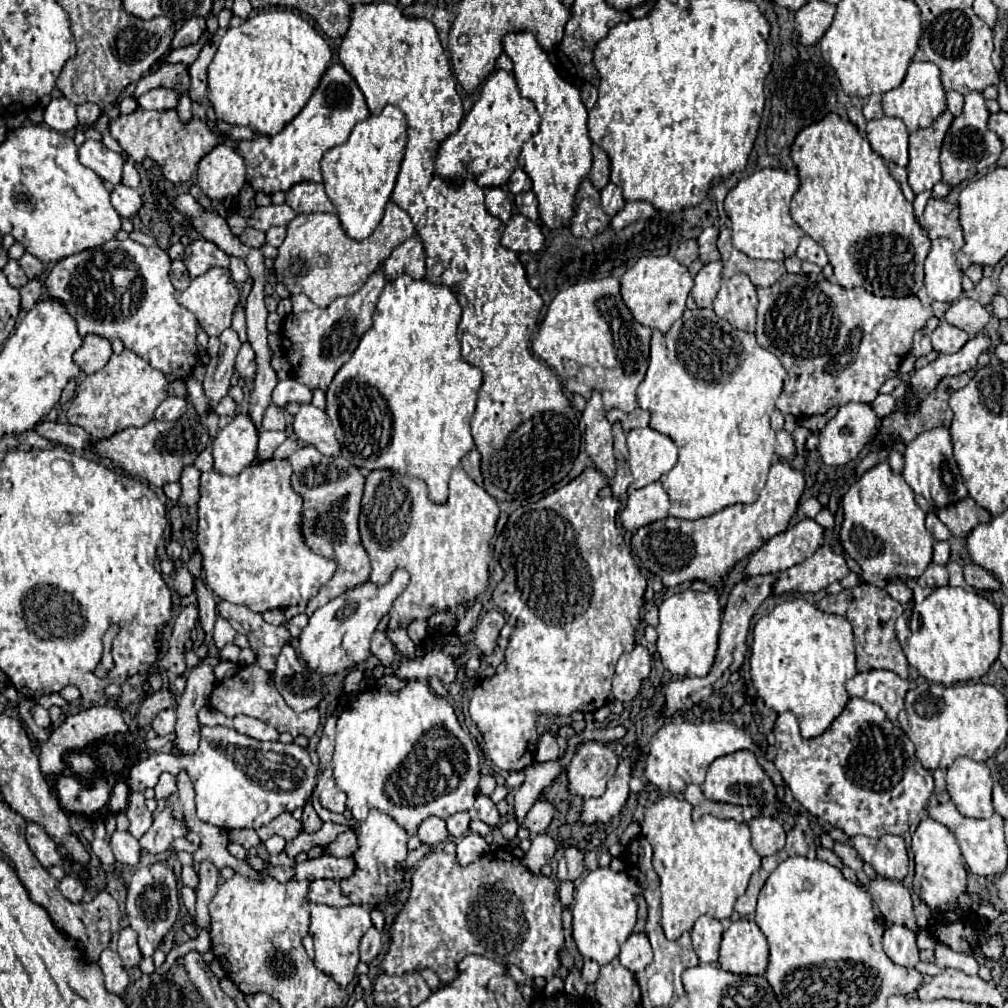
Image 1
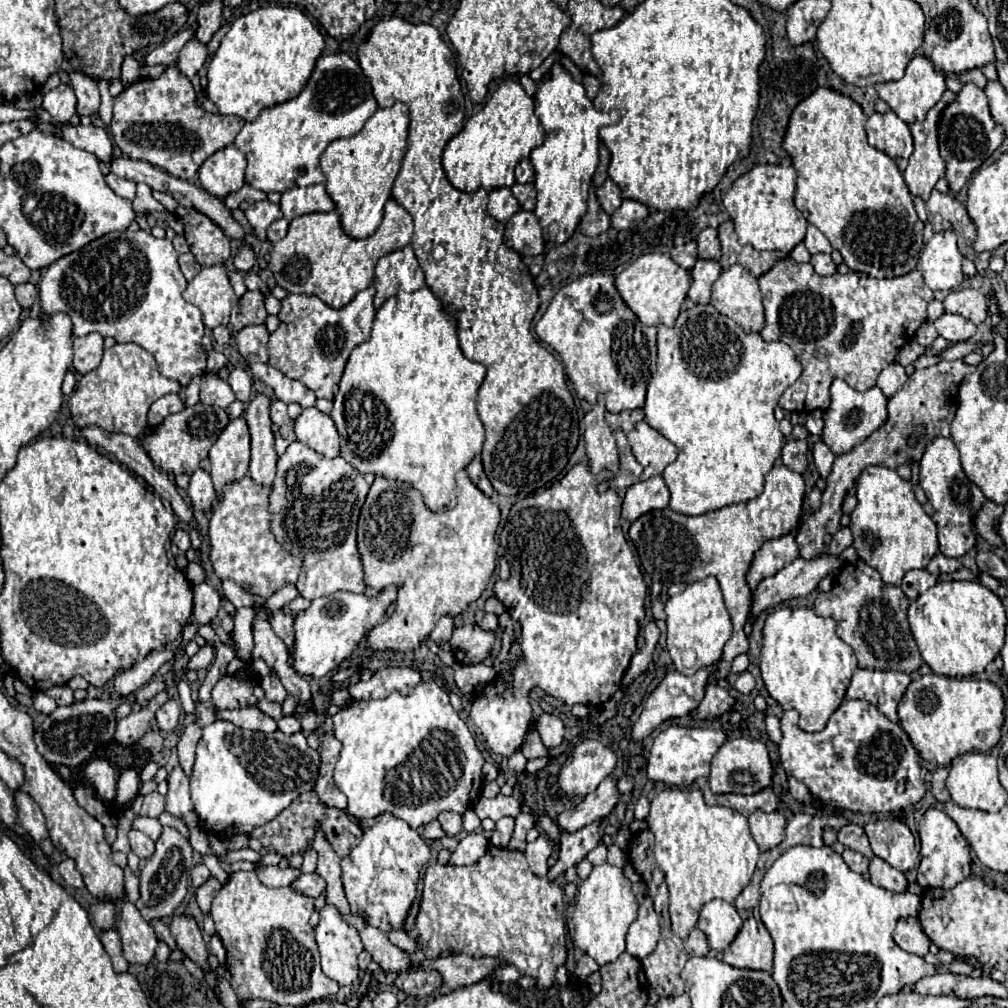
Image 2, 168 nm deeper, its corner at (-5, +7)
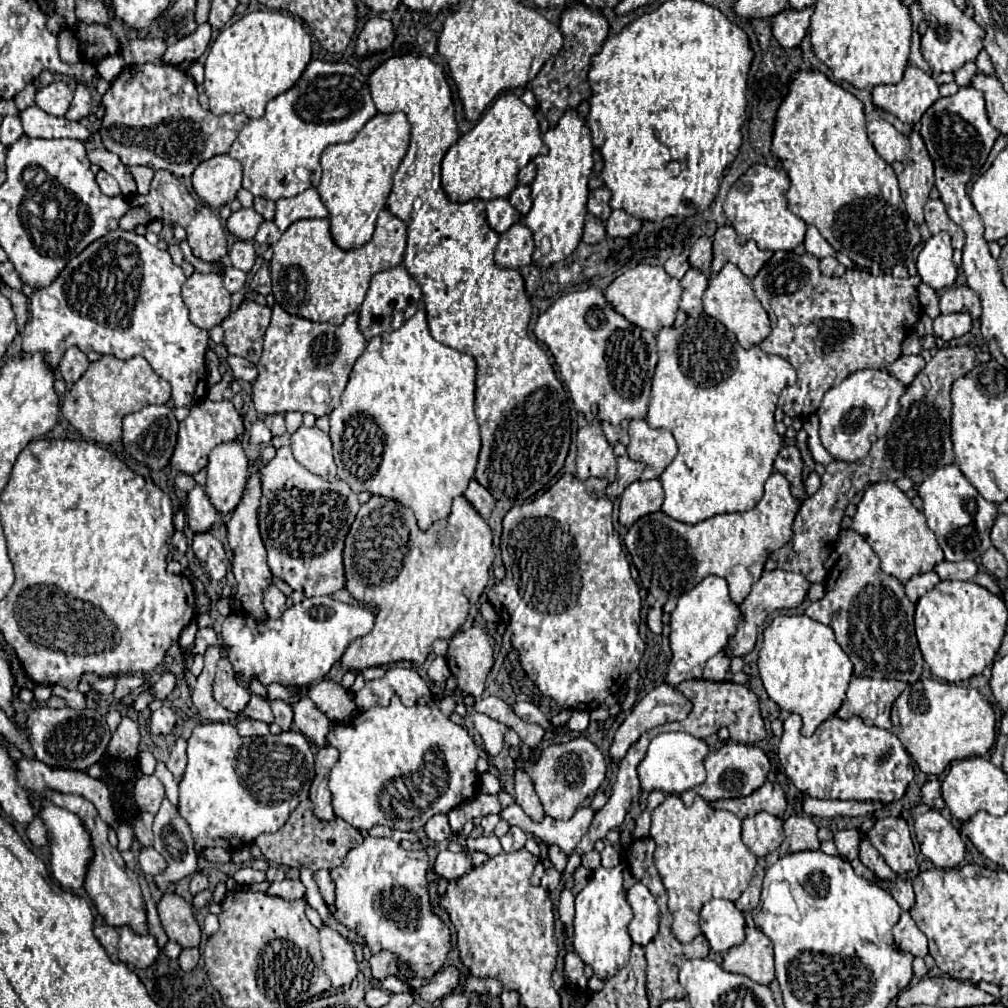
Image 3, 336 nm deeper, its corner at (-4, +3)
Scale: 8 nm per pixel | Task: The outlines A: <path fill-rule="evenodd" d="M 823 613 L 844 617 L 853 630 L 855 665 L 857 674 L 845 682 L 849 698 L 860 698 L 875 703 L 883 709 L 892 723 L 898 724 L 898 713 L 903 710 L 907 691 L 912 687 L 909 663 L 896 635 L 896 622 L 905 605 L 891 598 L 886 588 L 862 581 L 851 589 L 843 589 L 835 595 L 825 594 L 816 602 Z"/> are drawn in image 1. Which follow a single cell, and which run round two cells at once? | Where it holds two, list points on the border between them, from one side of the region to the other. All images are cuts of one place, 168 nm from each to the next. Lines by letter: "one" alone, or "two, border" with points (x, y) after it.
A: two, border (858, 672), (871, 669), (886, 669), (910, 680)

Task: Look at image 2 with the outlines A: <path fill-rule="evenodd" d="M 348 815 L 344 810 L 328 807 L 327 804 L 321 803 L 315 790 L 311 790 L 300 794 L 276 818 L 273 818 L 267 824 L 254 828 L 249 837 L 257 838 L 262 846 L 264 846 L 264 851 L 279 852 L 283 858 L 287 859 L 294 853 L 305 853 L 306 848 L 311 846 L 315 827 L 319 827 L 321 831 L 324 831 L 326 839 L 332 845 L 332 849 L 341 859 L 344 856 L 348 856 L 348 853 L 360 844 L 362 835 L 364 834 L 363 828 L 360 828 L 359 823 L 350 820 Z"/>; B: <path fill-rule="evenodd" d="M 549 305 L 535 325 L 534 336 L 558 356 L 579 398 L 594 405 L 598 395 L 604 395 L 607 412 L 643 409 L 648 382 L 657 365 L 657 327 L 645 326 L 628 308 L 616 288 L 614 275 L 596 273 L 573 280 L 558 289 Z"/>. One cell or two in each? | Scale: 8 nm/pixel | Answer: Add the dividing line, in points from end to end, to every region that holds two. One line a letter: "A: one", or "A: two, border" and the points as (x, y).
A: one
B: one

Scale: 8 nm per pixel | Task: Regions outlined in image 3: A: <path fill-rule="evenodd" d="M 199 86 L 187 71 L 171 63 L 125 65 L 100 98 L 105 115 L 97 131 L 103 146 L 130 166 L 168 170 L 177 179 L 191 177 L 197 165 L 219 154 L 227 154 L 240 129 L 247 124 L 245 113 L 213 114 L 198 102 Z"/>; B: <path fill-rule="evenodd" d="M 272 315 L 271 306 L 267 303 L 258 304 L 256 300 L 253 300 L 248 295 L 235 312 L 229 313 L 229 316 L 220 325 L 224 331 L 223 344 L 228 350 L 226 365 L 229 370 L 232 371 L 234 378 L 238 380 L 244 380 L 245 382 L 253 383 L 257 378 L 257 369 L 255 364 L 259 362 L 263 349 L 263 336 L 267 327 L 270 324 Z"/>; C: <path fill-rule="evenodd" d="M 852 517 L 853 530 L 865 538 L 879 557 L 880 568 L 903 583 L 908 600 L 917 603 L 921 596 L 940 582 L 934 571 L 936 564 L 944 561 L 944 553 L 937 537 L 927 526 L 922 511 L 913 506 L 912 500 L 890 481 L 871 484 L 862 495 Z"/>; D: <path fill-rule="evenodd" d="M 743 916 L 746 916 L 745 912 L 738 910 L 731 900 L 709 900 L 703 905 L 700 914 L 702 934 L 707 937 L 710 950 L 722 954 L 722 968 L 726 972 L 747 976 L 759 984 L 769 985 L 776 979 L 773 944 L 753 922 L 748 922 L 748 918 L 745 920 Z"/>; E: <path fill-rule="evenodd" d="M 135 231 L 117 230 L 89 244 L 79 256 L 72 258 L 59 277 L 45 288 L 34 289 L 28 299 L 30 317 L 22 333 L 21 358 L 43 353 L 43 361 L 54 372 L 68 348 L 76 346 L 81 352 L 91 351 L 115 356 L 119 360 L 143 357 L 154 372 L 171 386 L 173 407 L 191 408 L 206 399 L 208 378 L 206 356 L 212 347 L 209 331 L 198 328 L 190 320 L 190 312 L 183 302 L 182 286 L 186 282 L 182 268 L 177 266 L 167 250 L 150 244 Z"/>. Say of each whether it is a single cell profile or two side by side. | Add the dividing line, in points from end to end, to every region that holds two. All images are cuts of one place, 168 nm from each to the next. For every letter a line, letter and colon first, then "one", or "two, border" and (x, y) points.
A: one
B: two, border (229, 353), (244, 357), (254, 364)
C: two, border (933, 571), (916, 573), (903, 584)
D: two, border (747, 921), (744, 927), (744, 939), (721, 953)
E: one

